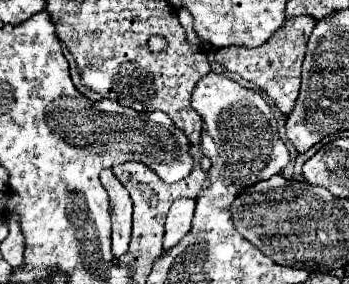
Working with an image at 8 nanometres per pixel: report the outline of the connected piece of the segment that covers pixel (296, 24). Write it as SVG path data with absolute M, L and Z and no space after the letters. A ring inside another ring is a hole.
M295 16L287 18L283 26L269 38L259 48L249 48L243 50L241 46L225 46L215 52L215 60L223 64L229 72L253 82L257 88L265 90L267 96L275 102L275 106L283 112L289 114L295 106L297 94L299 94L299 82L301 82L301 62L305 56L305 44L315 26L315 18L311 16Z

